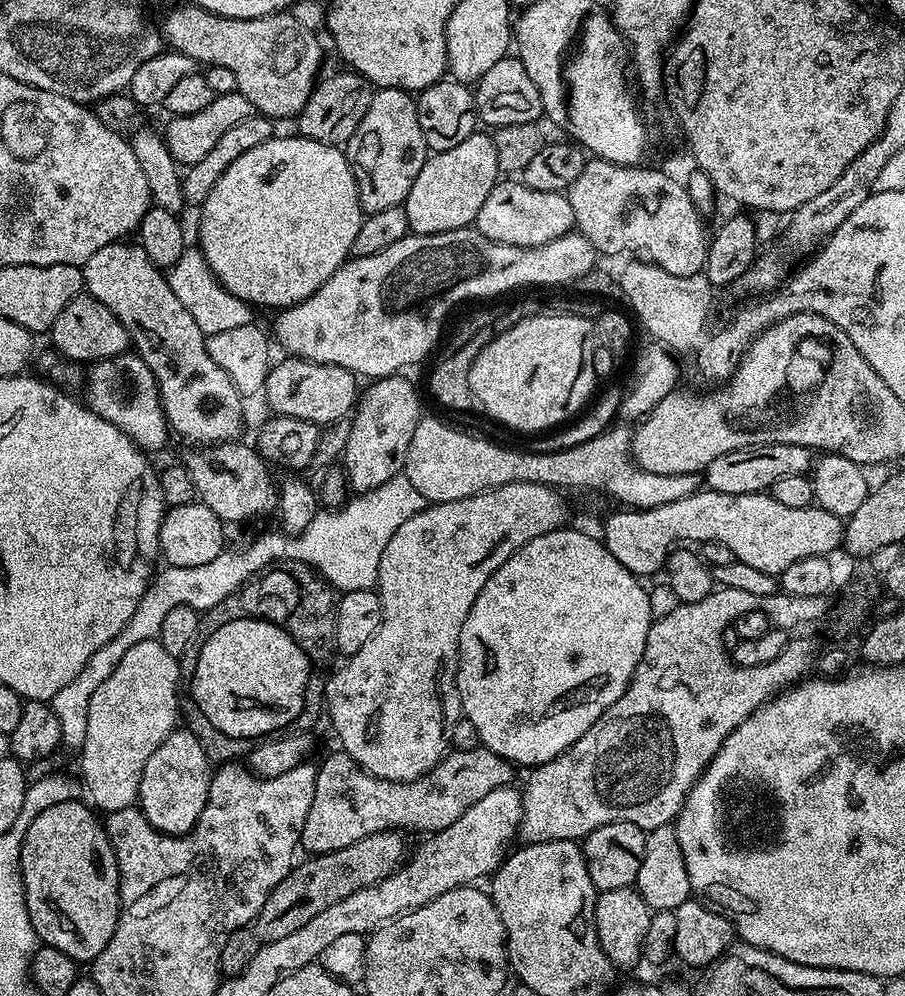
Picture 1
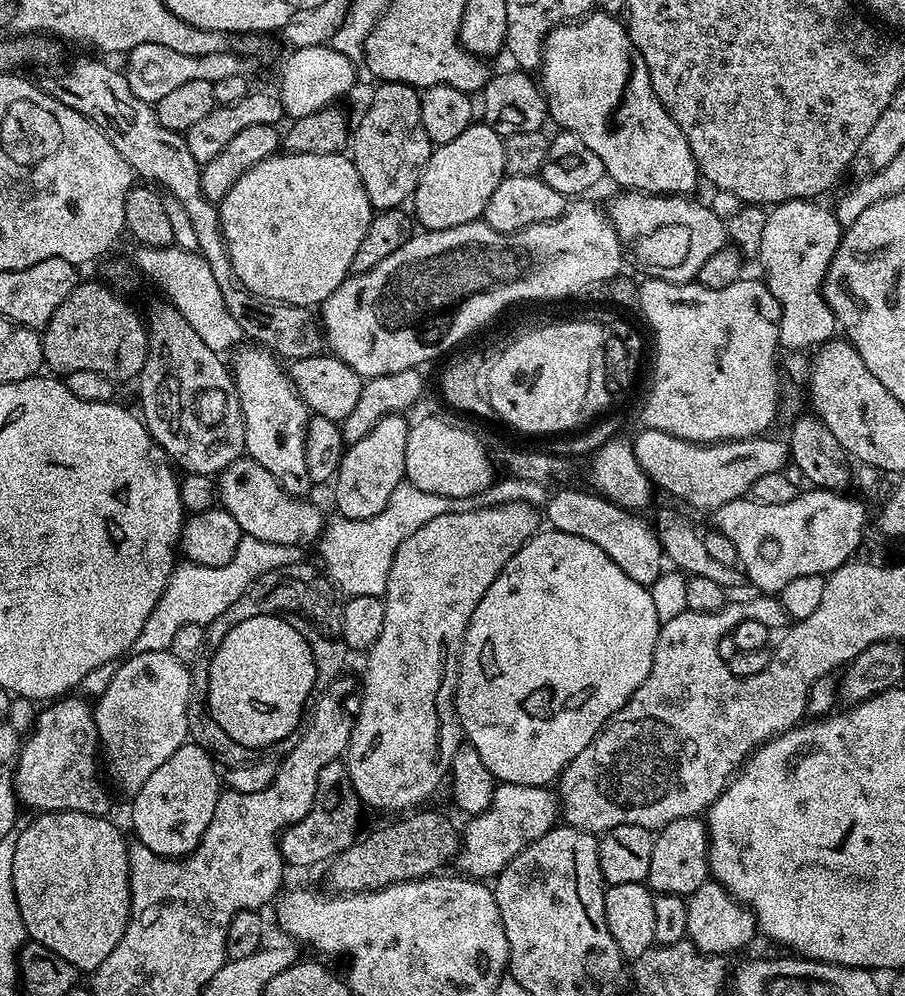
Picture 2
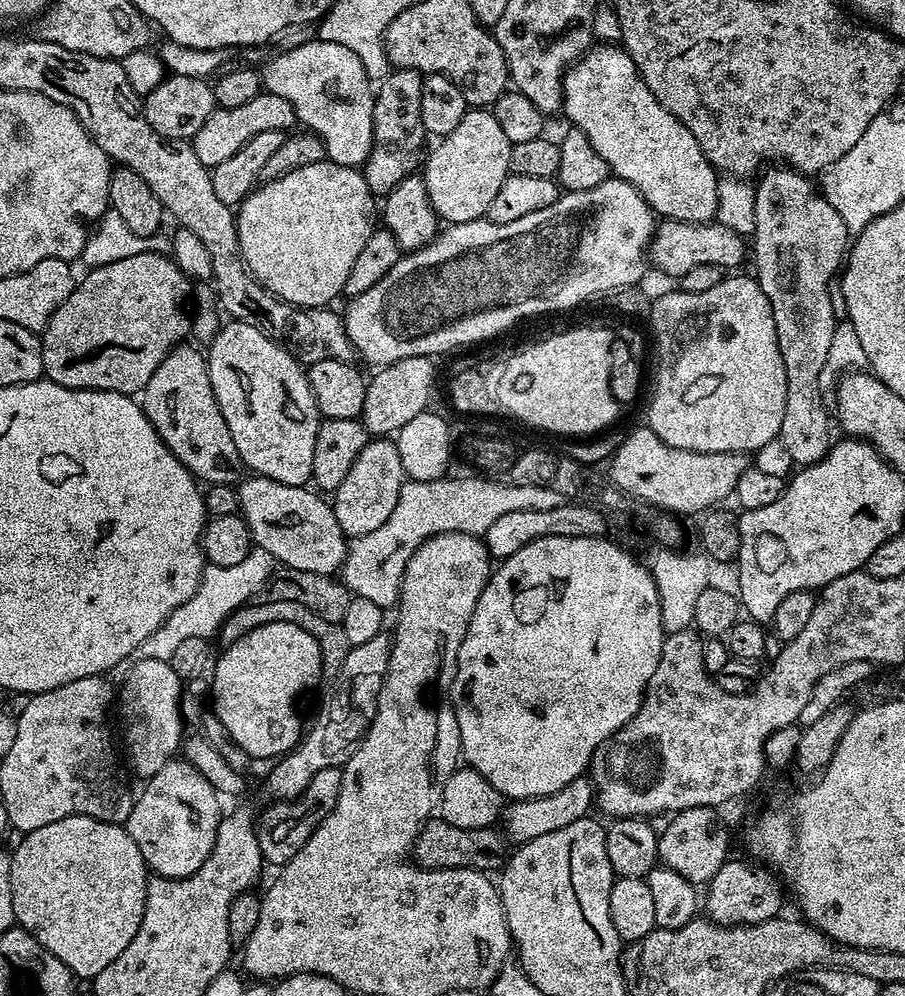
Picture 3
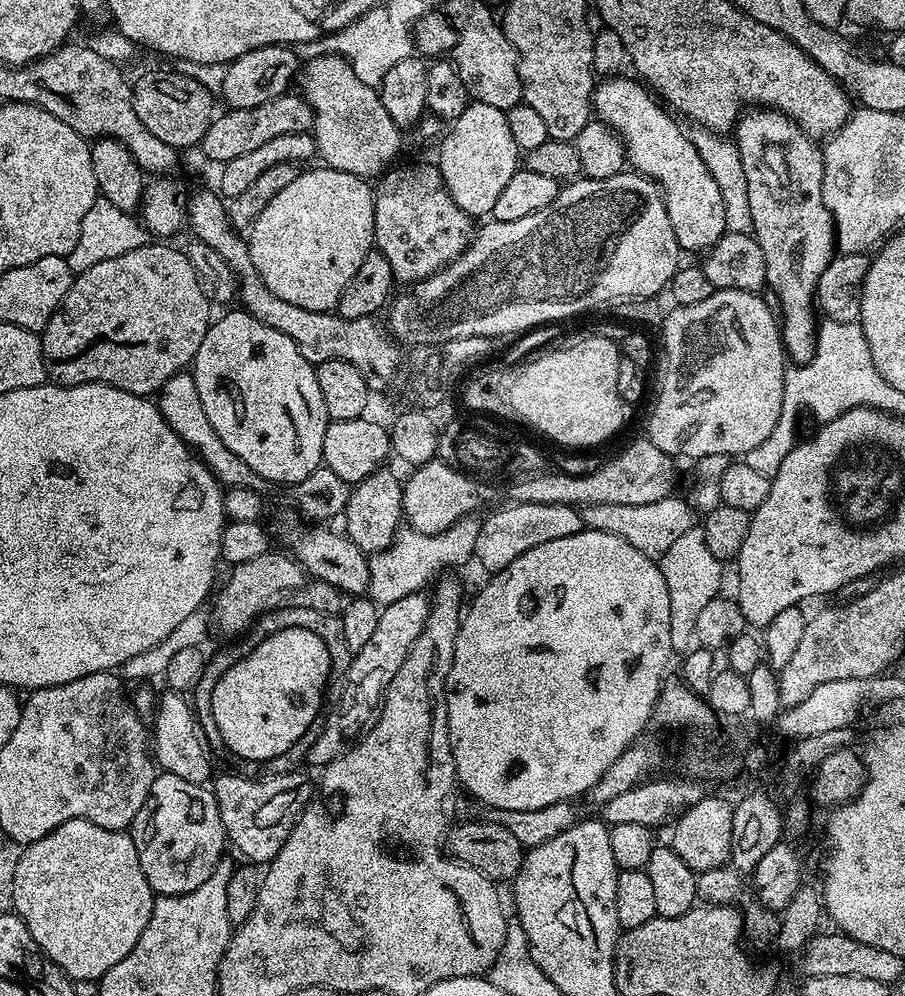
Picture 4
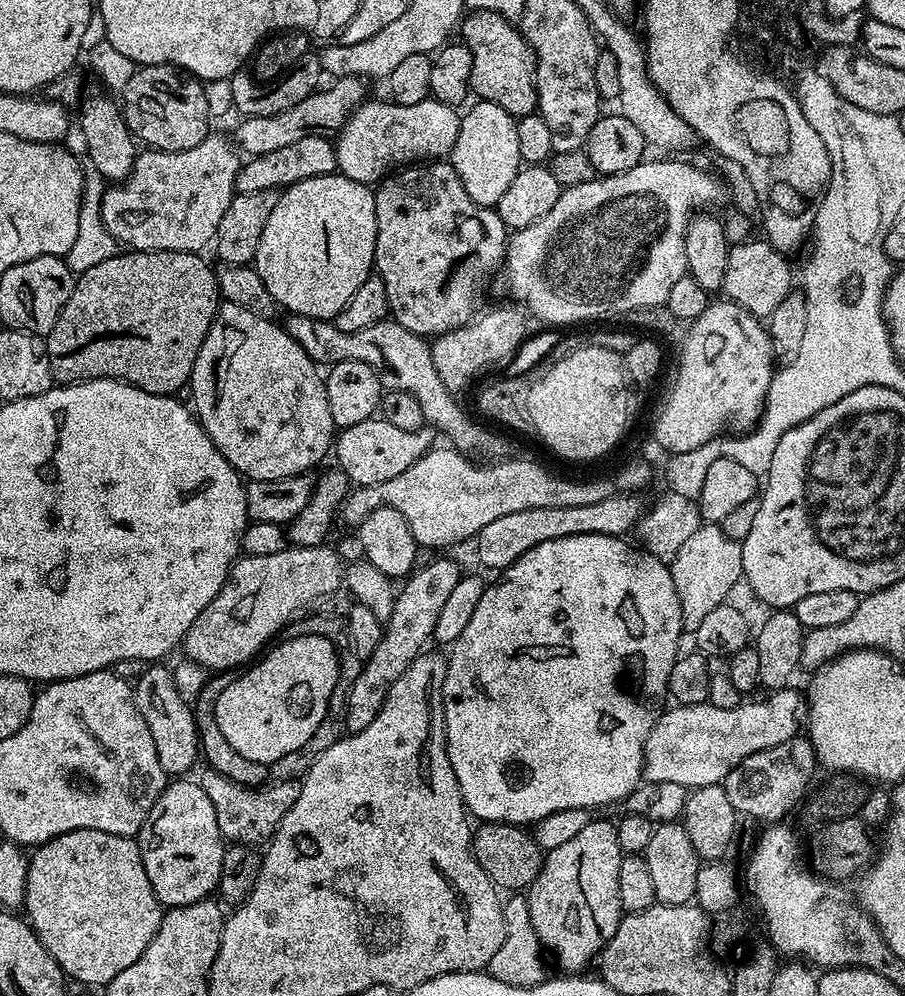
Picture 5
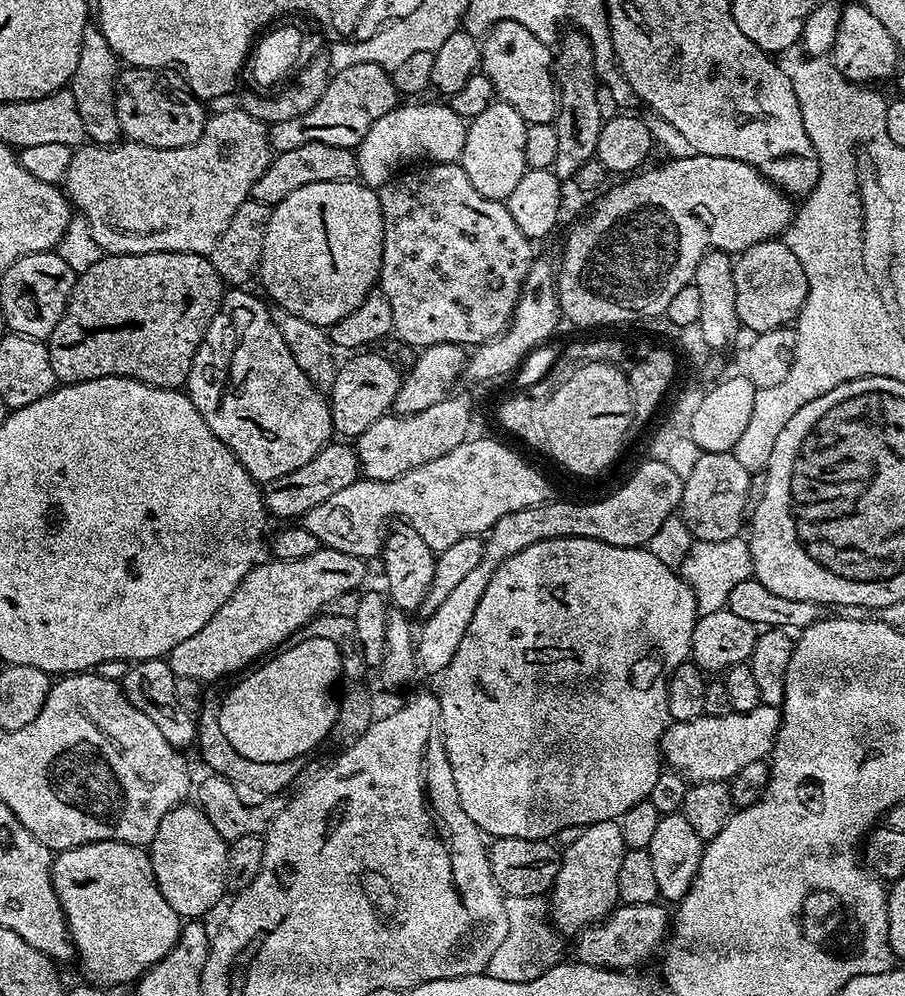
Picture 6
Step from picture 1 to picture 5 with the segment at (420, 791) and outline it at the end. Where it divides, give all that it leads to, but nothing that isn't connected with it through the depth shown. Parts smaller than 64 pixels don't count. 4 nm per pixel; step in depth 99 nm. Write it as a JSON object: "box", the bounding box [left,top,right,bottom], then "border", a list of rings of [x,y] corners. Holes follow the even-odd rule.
{"box":[198,770,300,845],"border":[[[204,770],[198,777],[198,783],[202,790],[206,790],[206,798],[210,798],[214,805],[214,818],[218,818],[221,836],[232,844],[263,845],[282,822],[290,806],[294,806],[300,793],[297,781],[284,780],[281,784],[268,782],[259,788],[247,788],[211,770]]]}

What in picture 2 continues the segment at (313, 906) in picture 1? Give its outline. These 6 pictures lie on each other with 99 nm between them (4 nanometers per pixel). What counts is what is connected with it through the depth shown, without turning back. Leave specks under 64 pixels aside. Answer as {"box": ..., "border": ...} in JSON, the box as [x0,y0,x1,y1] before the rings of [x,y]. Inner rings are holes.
{"box":[327,810,461,894],"border":[[[416,810],[403,818],[393,819],[396,820],[393,824],[388,824],[369,836],[361,835],[356,843],[327,861],[331,891],[336,894],[377,892],[392,884],[422,880],[447,869],[444,867],[451,865],[456,859],[456,853],[460,851],[461,833],[442,813],[420,811],[424,810]]]}

